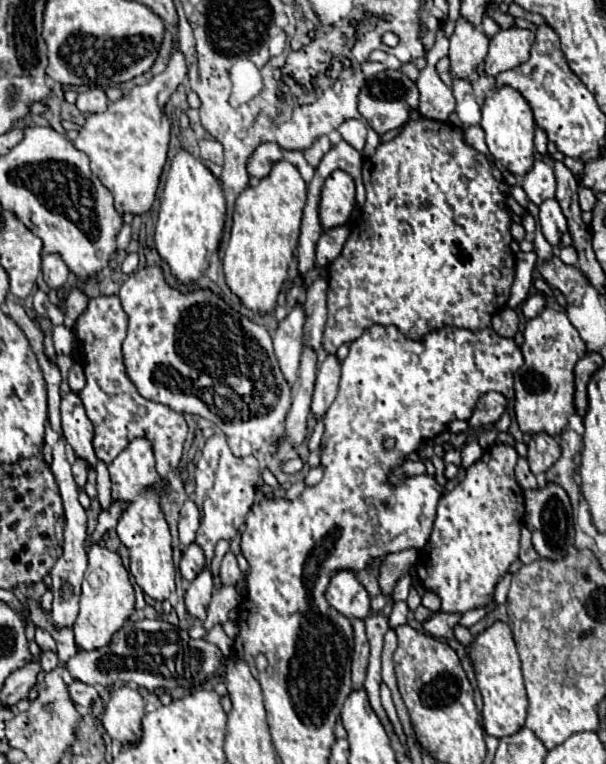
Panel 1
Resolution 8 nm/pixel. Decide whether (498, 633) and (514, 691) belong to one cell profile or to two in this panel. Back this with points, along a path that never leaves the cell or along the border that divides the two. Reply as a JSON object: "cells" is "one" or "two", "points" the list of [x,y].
{"cells":"one","points":[[514,657]]}

